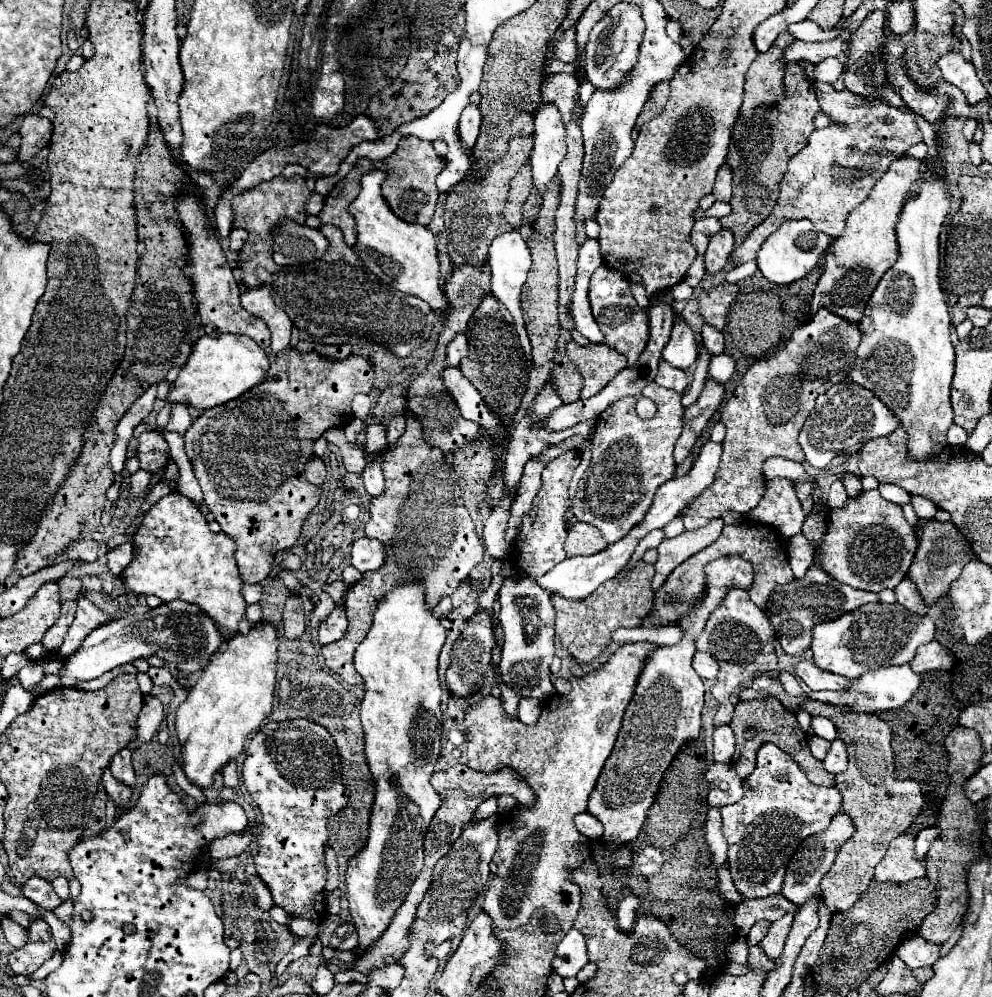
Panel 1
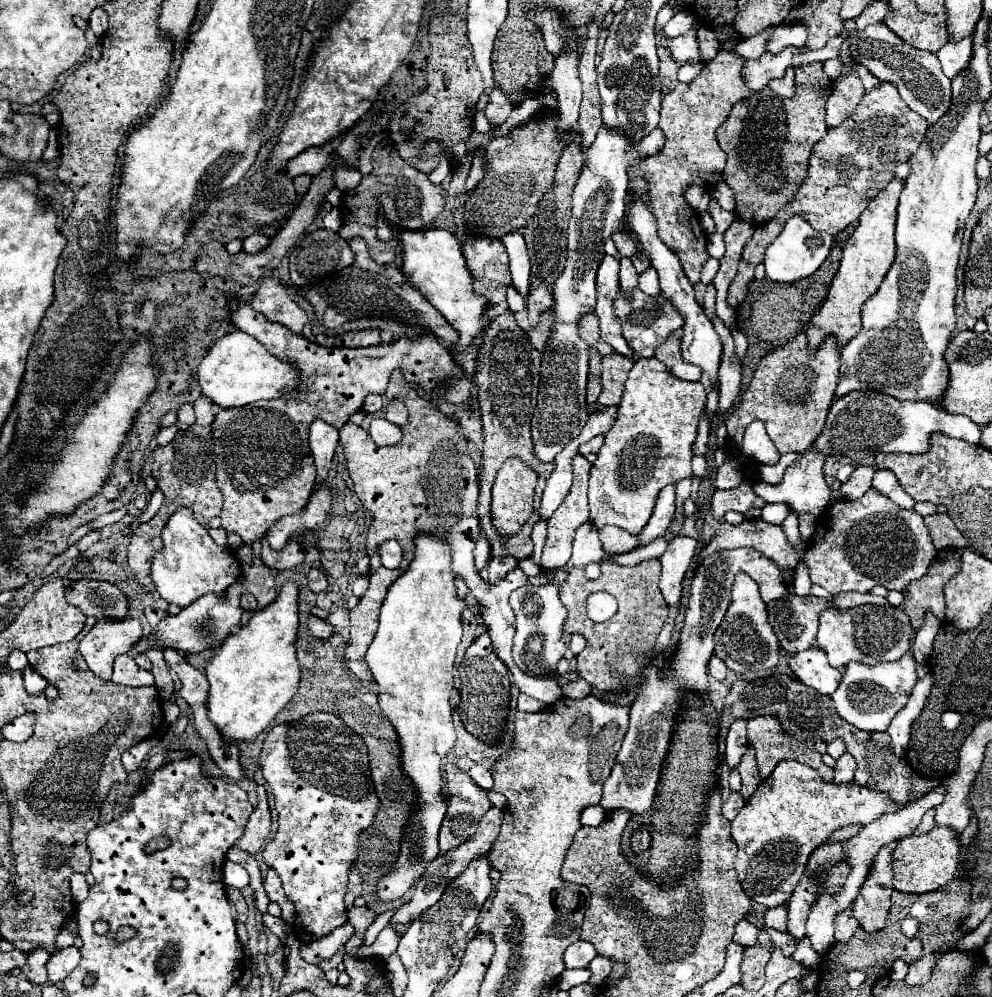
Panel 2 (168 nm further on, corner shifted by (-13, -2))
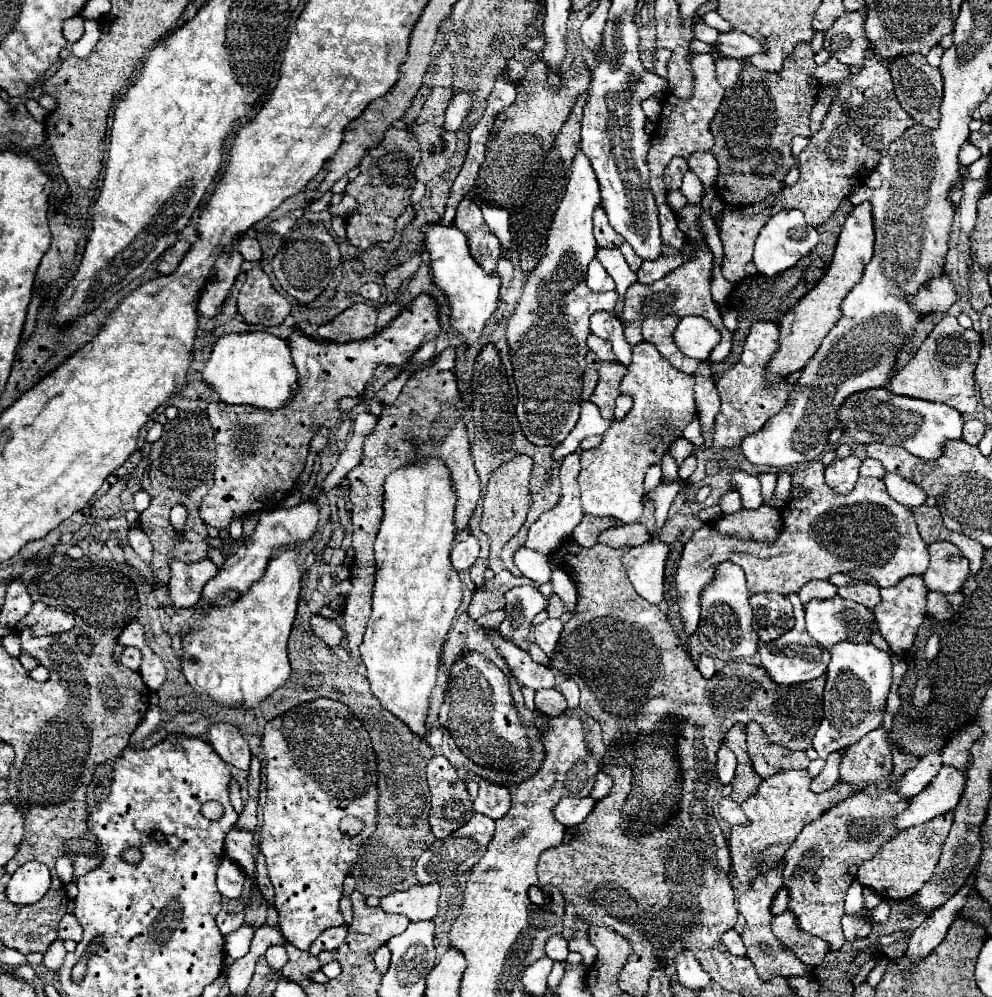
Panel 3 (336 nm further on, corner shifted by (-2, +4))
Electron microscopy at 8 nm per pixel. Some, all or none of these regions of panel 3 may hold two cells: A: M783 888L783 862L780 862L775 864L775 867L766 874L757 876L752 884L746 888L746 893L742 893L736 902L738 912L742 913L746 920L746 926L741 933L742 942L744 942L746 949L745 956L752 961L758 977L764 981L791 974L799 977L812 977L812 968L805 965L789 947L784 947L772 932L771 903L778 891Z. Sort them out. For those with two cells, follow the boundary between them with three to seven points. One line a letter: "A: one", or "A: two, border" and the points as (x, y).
A: one

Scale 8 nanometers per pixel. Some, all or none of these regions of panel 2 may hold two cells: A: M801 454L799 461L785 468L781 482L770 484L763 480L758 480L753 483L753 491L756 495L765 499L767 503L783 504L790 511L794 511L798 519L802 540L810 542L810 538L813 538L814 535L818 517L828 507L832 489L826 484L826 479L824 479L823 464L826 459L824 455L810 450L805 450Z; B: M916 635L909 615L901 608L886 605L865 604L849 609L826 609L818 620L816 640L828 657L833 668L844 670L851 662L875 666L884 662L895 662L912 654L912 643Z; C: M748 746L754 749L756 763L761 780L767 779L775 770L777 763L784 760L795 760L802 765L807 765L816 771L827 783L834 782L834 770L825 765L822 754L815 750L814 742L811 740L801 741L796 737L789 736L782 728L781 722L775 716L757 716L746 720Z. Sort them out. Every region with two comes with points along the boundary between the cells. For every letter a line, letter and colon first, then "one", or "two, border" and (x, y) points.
A: one
B: one
C: one

